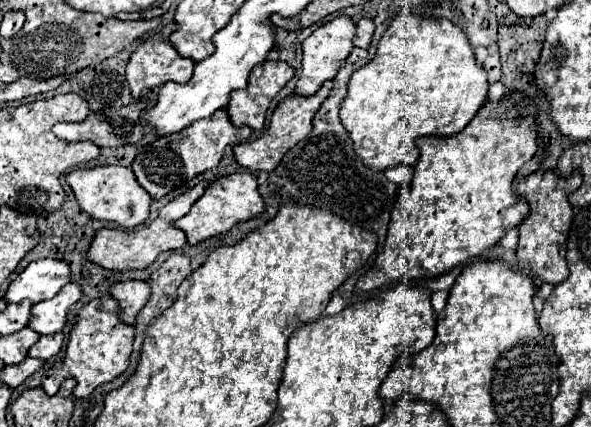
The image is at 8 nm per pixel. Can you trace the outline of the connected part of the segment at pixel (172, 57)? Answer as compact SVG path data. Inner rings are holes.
M162 31L150 39L146 39L142 45L138 45L138 49L132 53L130 61L128 61L128 67L126 67L126 79L128 79L128 85L130 85L130 91L132 91L132 97L134 99L140 99L142 91L146 89L152 89L152 87L160 87L164 85L166 81L176 81L176 83L186 83L190 77L192 77L192 71L194 71L194 61L190 59L184 59L178 55L176 47L170 43L170 33L172 31Z

